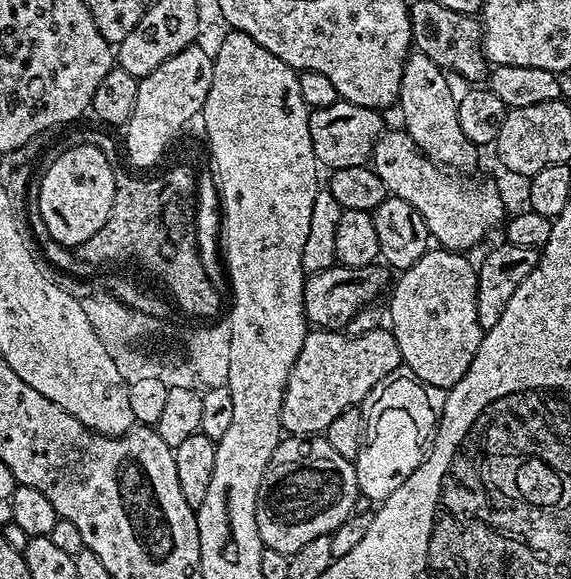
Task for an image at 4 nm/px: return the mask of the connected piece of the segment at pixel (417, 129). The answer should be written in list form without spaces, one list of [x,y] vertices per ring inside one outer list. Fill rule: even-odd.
[[[414,50],[406,57],[396,104],[397,107],[402,107],[401,127],[428,159],[462,174],[473,173],[470,171],[478,164],[479,145],[473,144],[464,135],[464,130],[460,130],[455,89],[450,87],[447,73],[426,54]]]

